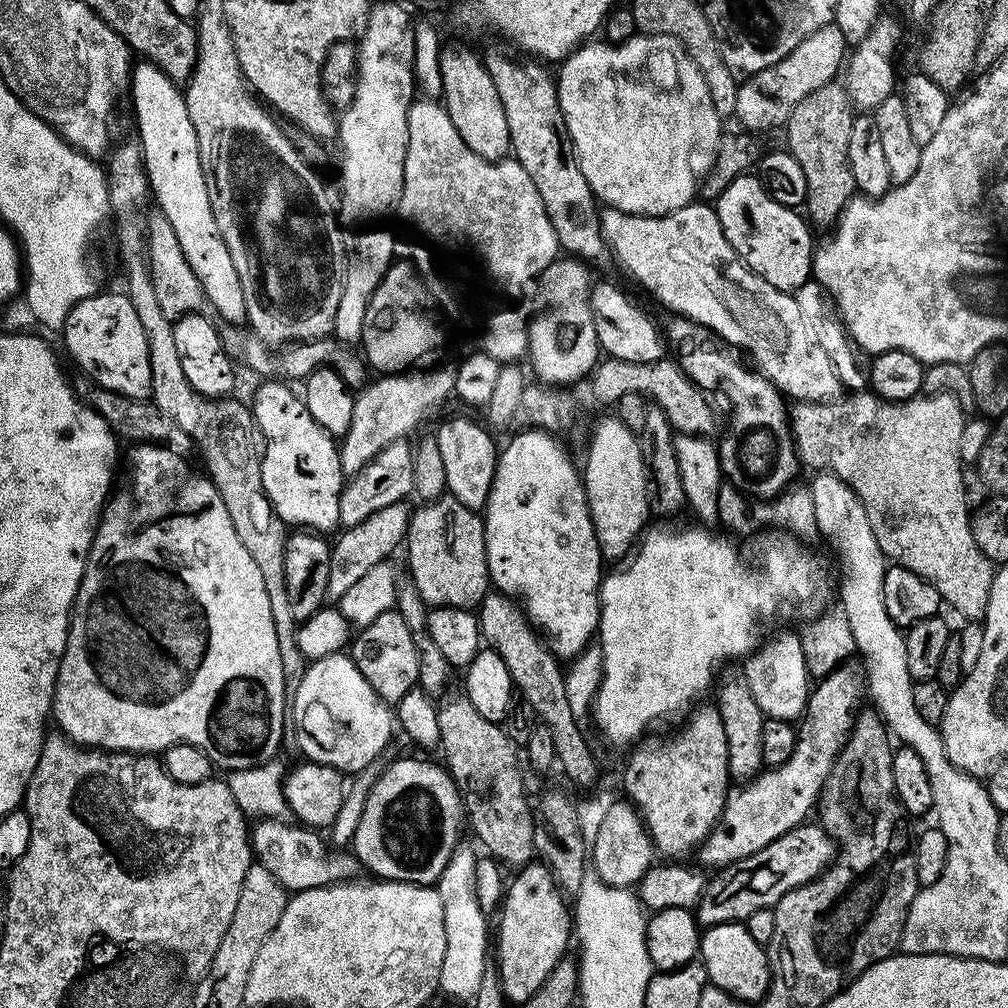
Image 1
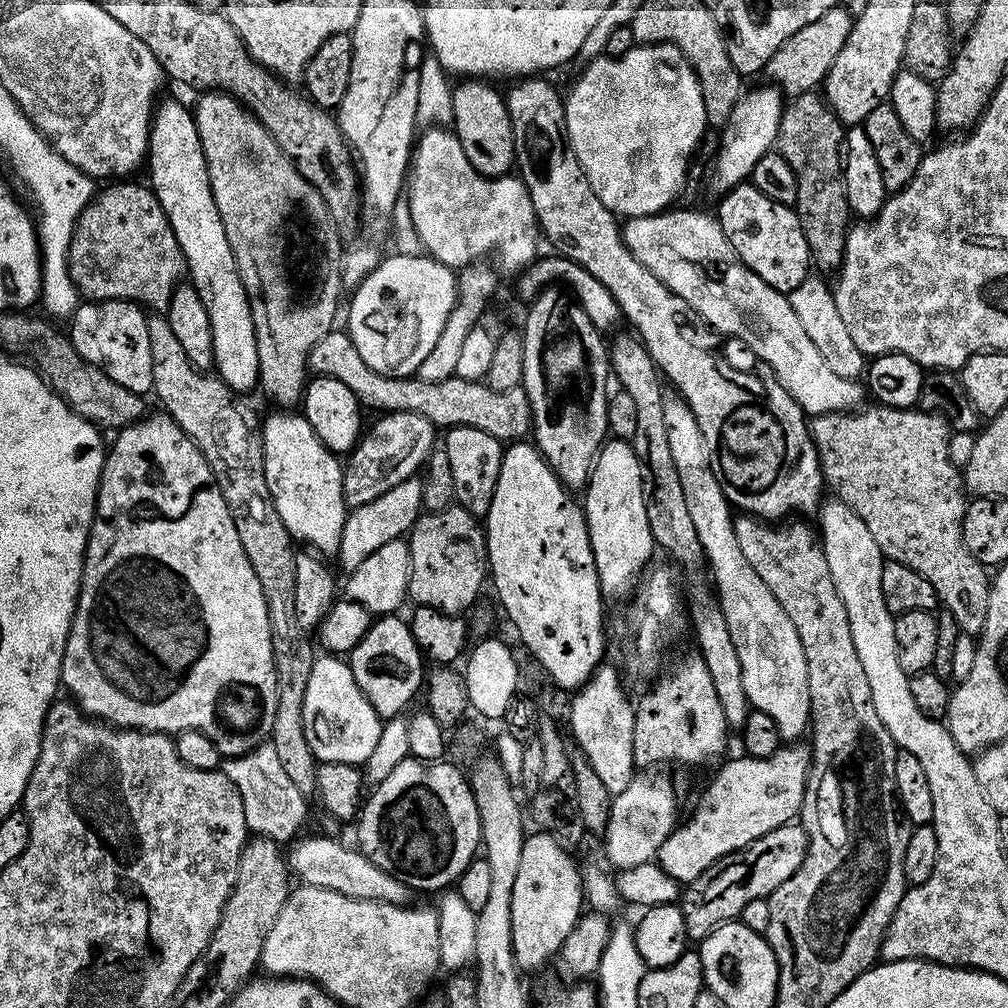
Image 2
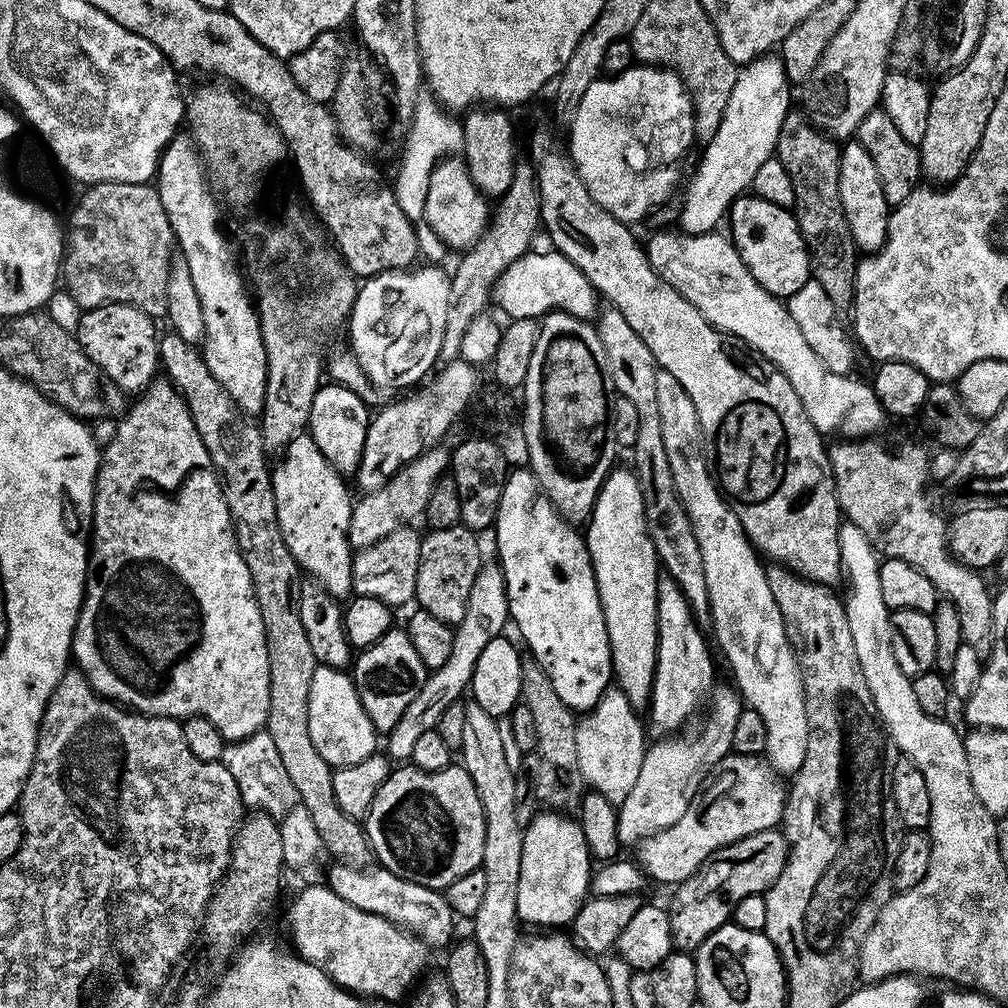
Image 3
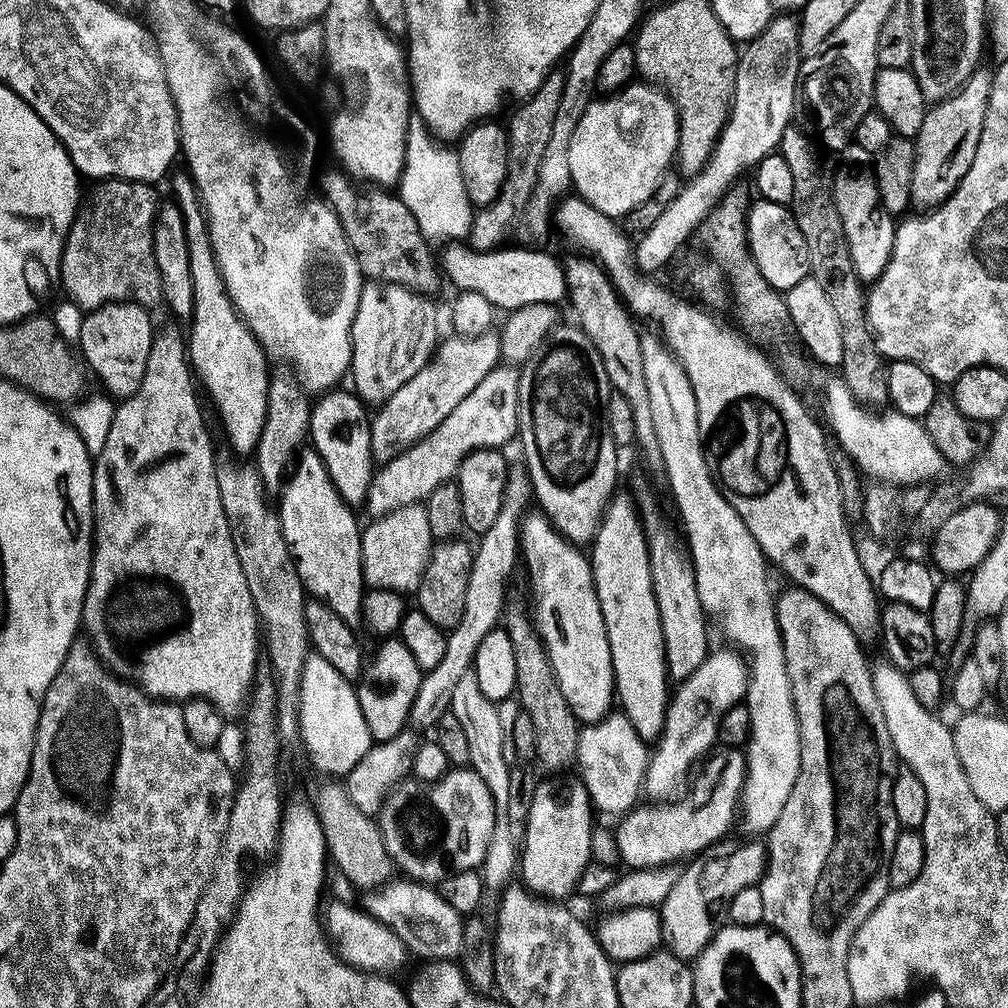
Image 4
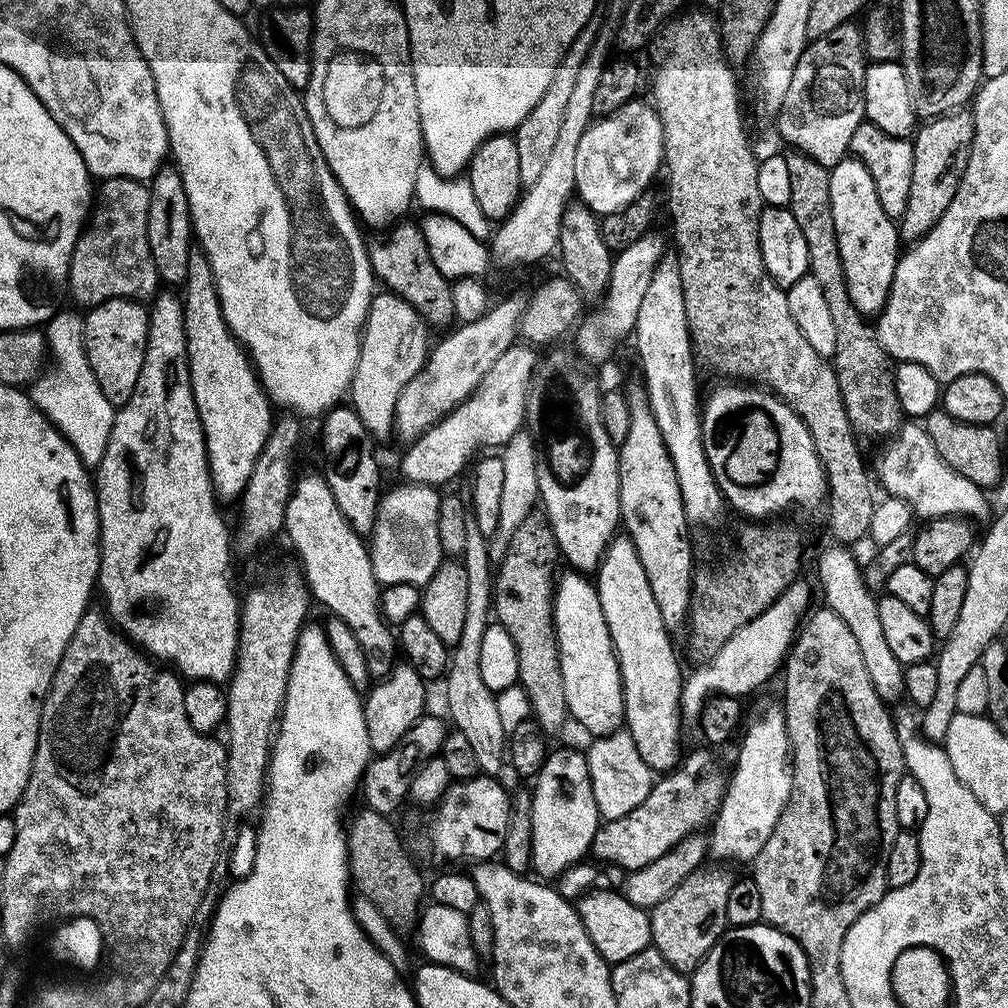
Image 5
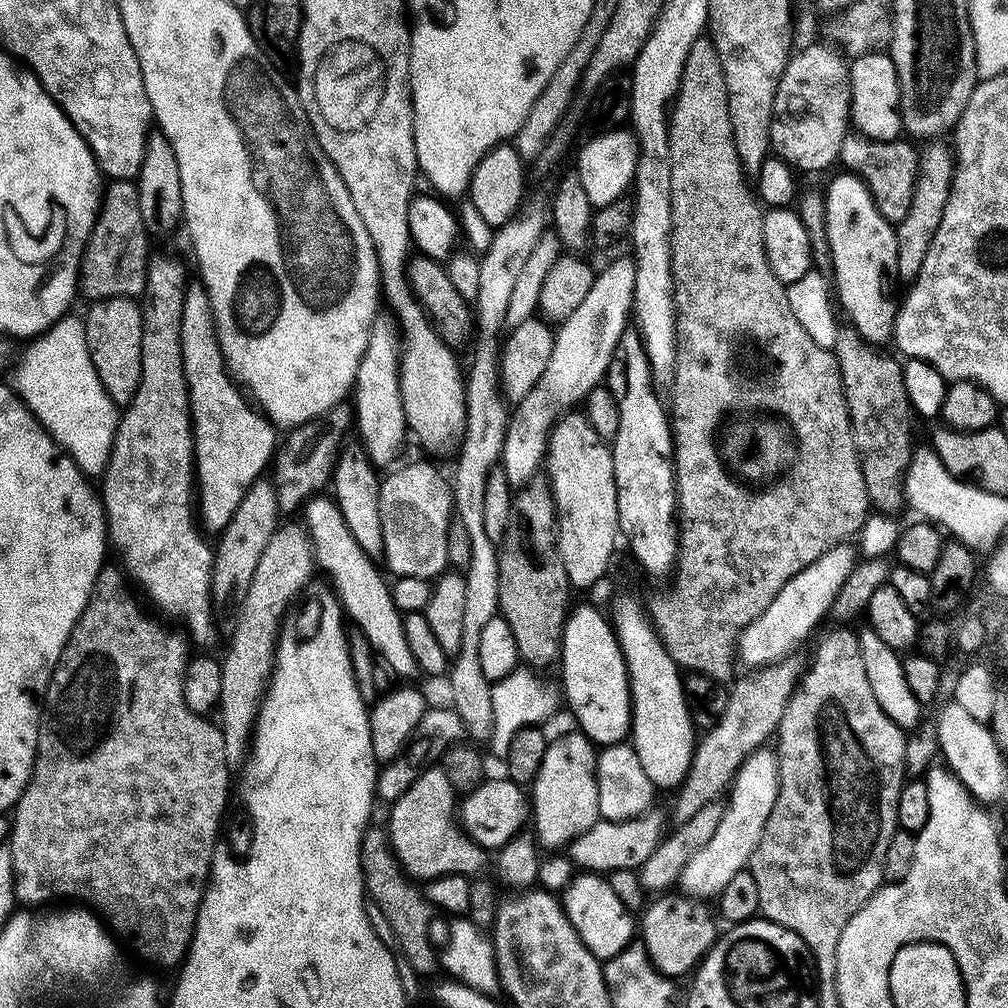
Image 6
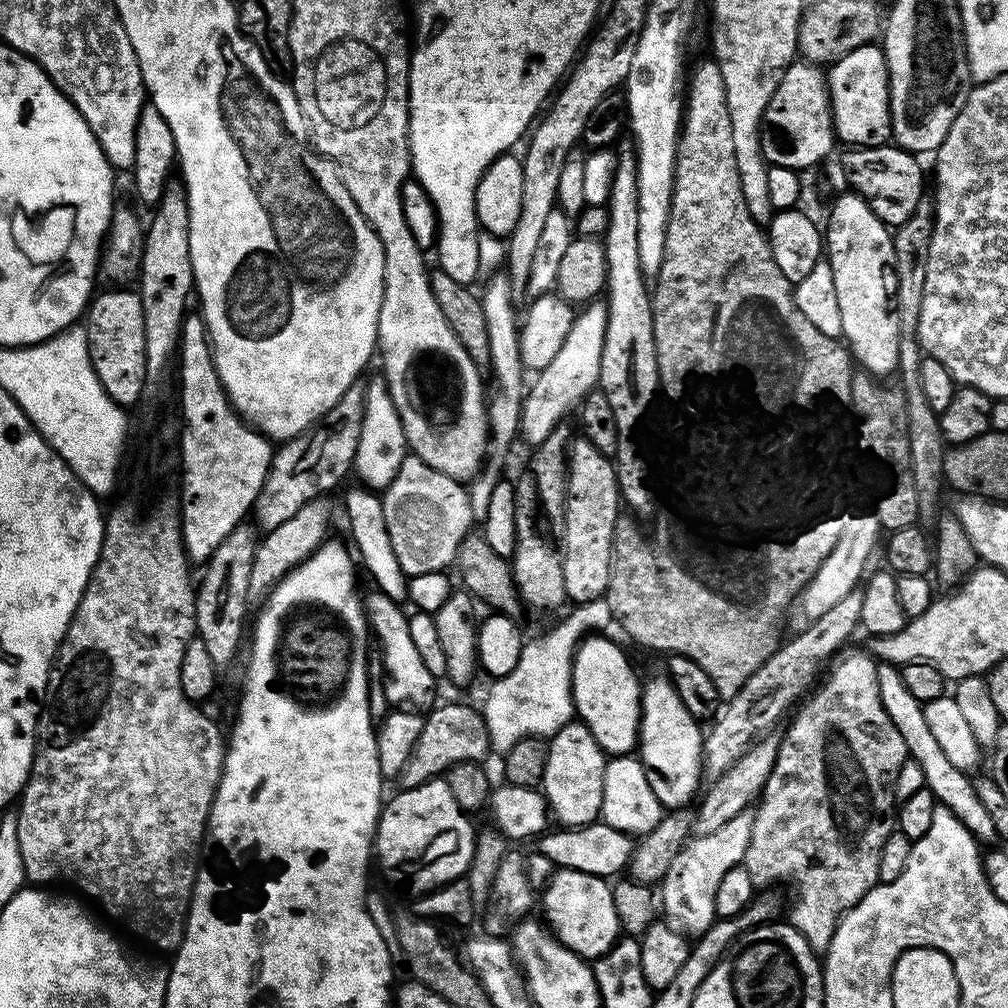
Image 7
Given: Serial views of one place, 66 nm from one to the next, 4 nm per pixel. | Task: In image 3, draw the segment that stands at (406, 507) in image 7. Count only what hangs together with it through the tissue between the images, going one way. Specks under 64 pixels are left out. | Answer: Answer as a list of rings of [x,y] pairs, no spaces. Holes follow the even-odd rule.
[[[407,526],[394,530],[373,545],[359,549],[352,558],[352,592],[366,598],[378,598],[389,606],[411,601],[416,594],[421,533]]]

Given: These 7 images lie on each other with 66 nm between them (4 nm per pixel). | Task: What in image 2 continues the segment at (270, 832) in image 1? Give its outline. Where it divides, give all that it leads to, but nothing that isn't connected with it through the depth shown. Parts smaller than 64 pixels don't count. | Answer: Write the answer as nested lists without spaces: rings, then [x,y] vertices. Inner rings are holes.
[[[308,836],[301,837],[295,841],[296,845],[288,852],[289,869],[302,879],[305,885],[313,888],[325,888],[326,890],[334,890],[338,894],[346,894],[353,896],[359,900],[384,900],[388,904],[404,904],[407,896],[410,895],[408,885],[404,884],[398,878],[394,878],[390,874],[386,874],[386,870],[382,870],[378,866],[374,866],[374,862],[370,862],[370,858],[366,858],[364,853],[355,847],[347,848],[340,840],[331,840],[328,836]]]

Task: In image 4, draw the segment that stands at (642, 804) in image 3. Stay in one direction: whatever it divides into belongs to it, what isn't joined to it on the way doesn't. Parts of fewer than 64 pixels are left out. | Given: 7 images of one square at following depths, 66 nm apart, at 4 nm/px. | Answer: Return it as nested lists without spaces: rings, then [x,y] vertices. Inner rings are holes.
[[[709,651],[702,666],[681,687],[684,689],[677,696],[675,693],[671,697],[664,730],[660,733],[654,751],[649,755],[648,772],[644,775],[642,792],[645,797],[652,799],[649,801],[668,802],[681,795],[690,773],[717,747],[724,717],[732,711],[735,704],[745,699],[748,690],[747,667],[742,660],[740,664],[739,651],[727,651]]]

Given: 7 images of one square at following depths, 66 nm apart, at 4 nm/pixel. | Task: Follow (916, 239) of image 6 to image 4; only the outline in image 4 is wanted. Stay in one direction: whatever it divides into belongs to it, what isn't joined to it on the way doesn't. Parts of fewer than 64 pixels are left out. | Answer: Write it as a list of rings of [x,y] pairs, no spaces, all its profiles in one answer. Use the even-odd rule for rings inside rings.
[[[985,68],[976,69],[954,95],[935,101],[922,119],[921,129],[914,139],[916,153],[910,186],[910,206],[918,212],[929,212],[944,204],[962,178],[966,178],[966,170],[970,170],[970,162],[974,162],[974,154],[978,154],[993,78],[993,73]]]

